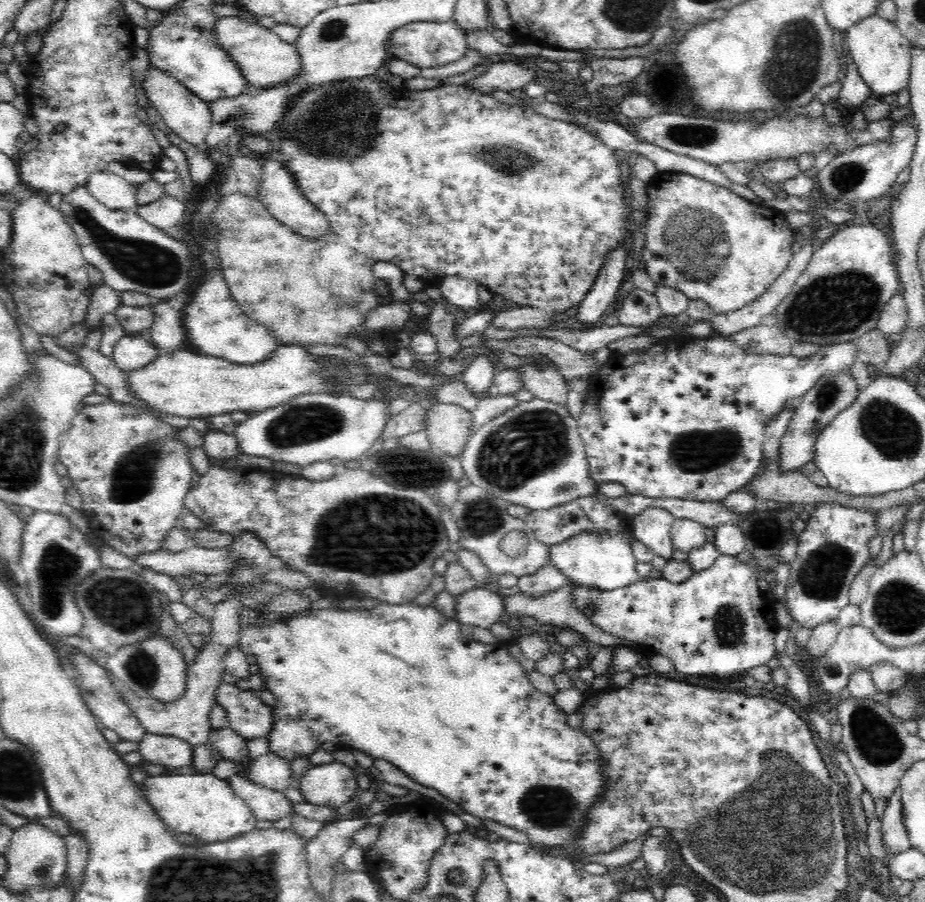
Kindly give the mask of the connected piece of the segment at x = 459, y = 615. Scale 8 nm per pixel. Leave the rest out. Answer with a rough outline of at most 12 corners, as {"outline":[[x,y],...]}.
{"outline":[[473,588],[456,596],[456,620],[489,629],[504,597]]}

